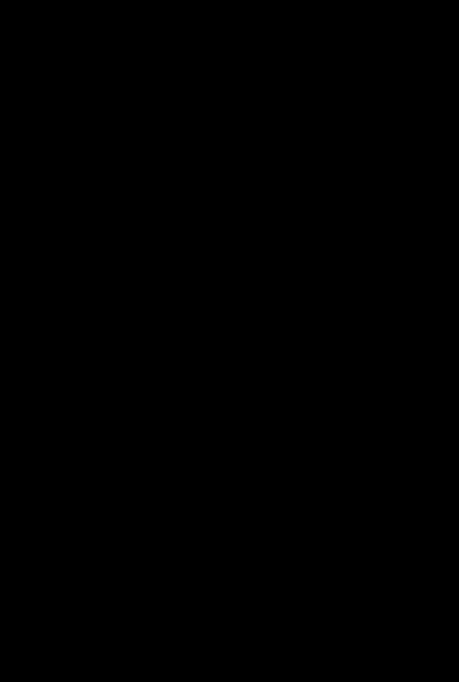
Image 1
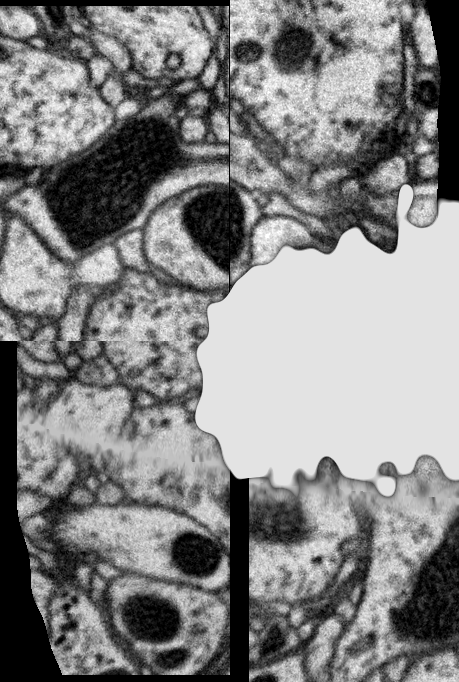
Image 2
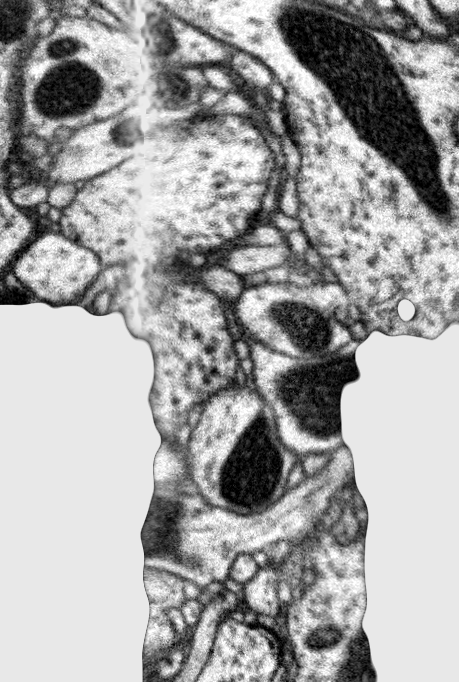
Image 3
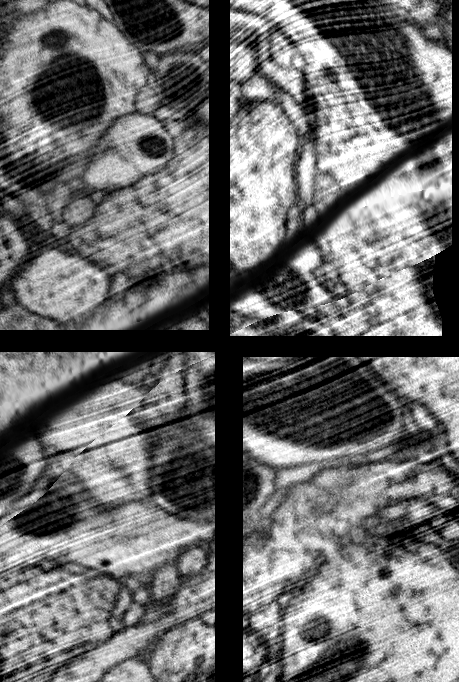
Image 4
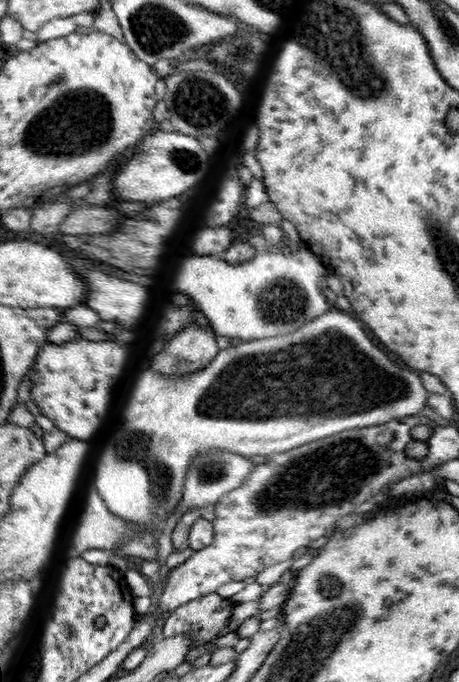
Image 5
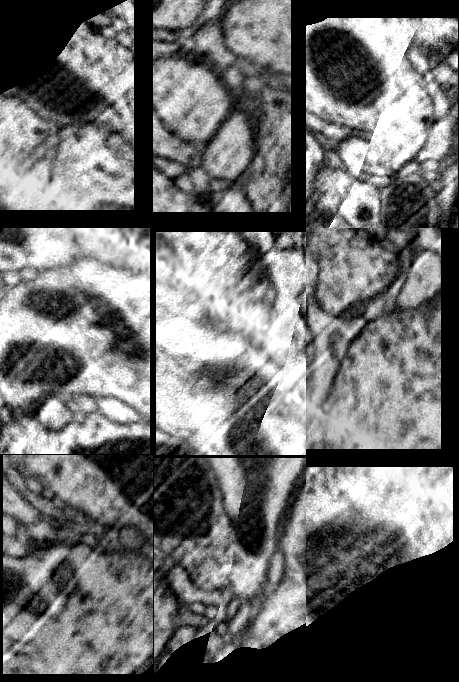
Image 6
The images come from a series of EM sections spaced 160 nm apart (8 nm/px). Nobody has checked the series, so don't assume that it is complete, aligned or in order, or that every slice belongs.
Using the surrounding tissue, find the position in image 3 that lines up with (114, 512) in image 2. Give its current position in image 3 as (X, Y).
(57, 185)

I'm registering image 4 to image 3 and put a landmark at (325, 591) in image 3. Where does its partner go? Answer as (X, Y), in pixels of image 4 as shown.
(310, 585)

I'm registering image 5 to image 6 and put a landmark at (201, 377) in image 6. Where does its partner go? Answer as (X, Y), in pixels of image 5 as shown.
(228, 395)

